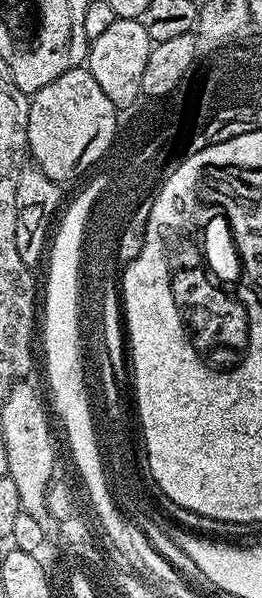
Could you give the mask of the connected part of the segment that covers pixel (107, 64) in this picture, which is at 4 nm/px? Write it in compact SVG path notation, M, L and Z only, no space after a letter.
M119 18L110 22L110 26L106 26L104 33L98 34L98 38L90 41L86 61L87 70L94 76L99 86L102 86L103 93L106 94L107 98L110 98L117 109L128 107L139 100L142 73L146 70L146 58L150 58L152 45L150 34L146 34L146 26L142 26L139 20L121 20Z

